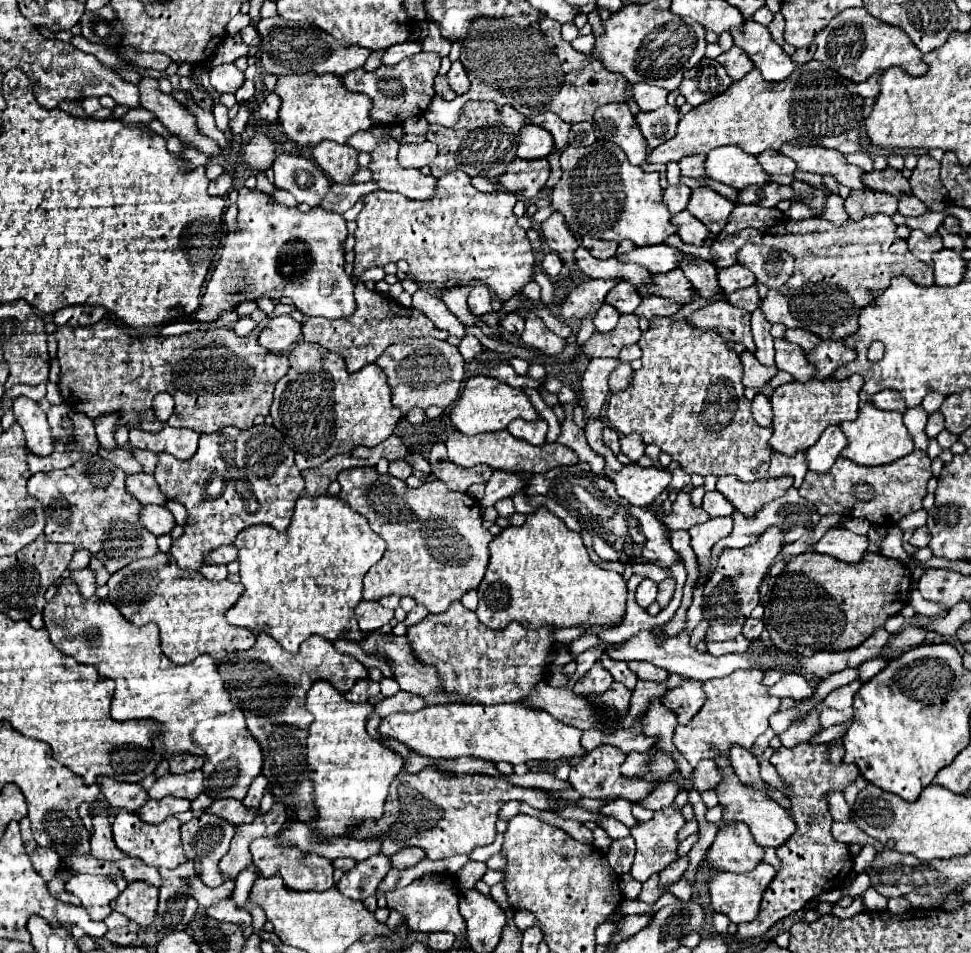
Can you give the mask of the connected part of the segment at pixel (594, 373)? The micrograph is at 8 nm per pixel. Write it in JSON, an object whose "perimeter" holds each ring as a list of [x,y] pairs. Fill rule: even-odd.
{"perimeter":[[[595,358],[589,362],[587,370],[581,374],[581,396],[585,400],[585,418],[599,418],[603,404],[609,396],[607,376],[613,368],[617,368],[619,360],[603,360]]]}

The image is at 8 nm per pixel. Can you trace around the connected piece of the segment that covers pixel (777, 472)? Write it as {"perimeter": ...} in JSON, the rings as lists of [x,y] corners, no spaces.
{"perimeter":[[[777,452],[771,456],[771,466],[769,466],[771,478],[791,476],[791,478],[795,478],[793,486],[799,488],[805,474],[807,474],[807,460],[805,460],[803,452],[799,452],[799,456],[779,456]]]}

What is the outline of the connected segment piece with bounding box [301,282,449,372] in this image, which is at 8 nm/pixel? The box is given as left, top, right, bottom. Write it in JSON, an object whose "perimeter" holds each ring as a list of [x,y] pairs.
{"perimeter":[[[363,282],[355,284],[355,302],[357,308],[351,316],[337,318],[337,320],[327,320],[327,318],[305,318],[301,322],[301,332],[307,342],[319,344],[327,348],[329,352],[335,352],[343,356],[347,364],[347,372],[357,372],[365,364],[375,362],[381,352],[385,352],[391,344],[405,340],[405,338],[439,338],[447,340],[449,332],[439,330],[421,310],[417,308],[403,308],[397,300],[391,296],[381,296],[375,290],[367,290]]]}

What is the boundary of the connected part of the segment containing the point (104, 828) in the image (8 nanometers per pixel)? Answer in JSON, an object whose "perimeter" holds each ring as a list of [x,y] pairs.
{"perimeter":[[[97,802],[97,808],[93,810],[93,814],[95,814],[93,816],[95,832],[93,832],[93,838],[91,838],[91,854],[93,854],[93,858],[109,860],[109,862],[125,858],[125,854],[113,842],[107,808],[101,802]]]}

